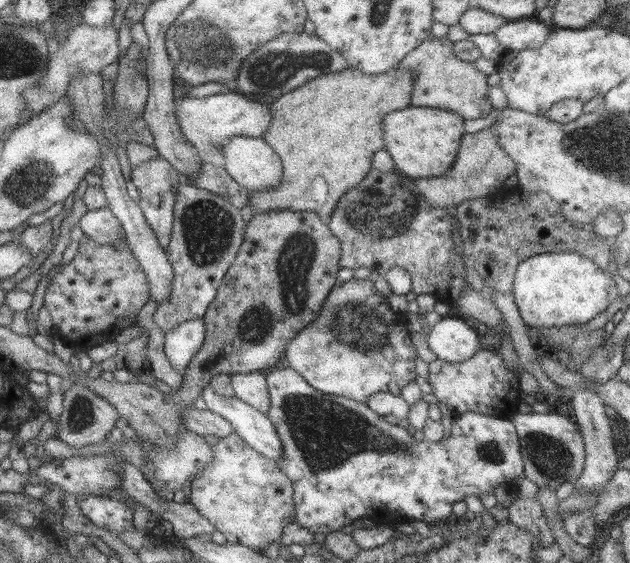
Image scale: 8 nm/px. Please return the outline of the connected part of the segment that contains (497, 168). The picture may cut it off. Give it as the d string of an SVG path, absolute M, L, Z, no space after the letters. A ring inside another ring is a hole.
M485 127L475 133L464 133L450 170L438 177L416 178L416 191L428 201L428 205L442 208L456 206L464 200L496 194L503 187L504 180L515 173L514 163L501 148L494 127Z

